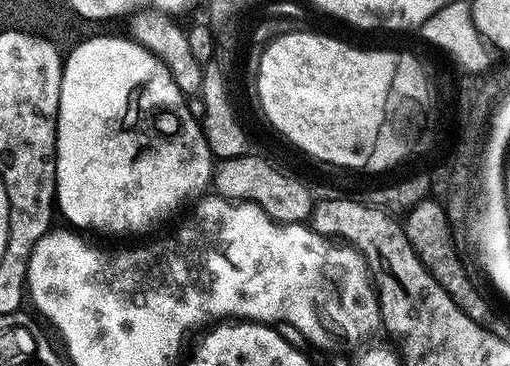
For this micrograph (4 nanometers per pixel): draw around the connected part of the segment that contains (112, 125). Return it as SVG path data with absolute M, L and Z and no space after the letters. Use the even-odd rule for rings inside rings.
M90 36L77 41L69 49L62 65L62 81L60 82L60 102L58 103L58 157L56 158L56 208L67 220L67 225L75 229L91 228L94 232L115 232L118 236L126 236L129 232L146 232L166 220L185 200L194 202L211 187L215 175L216 159L210 152L208 142L197 115L190 113L185 104L184 93L172 78L172 74L144 46L140 46L132 38L122 36Z

